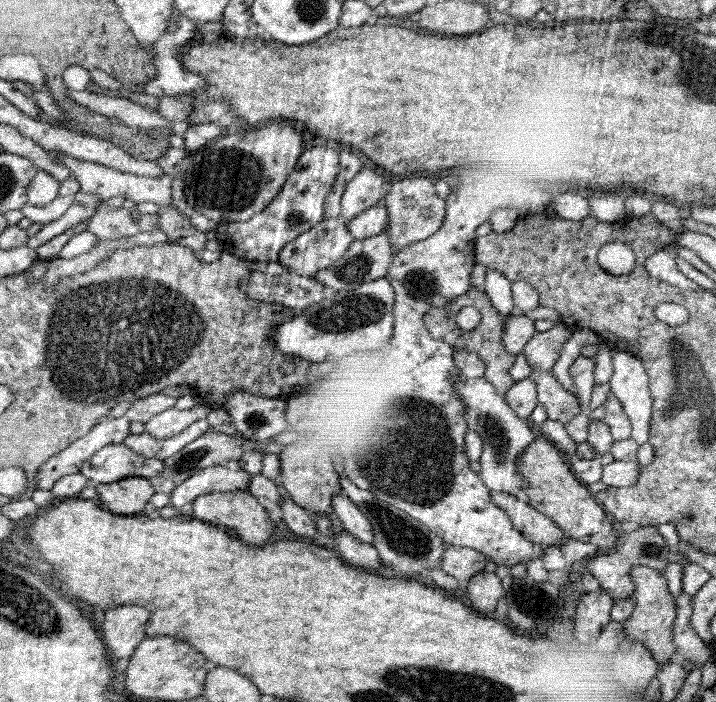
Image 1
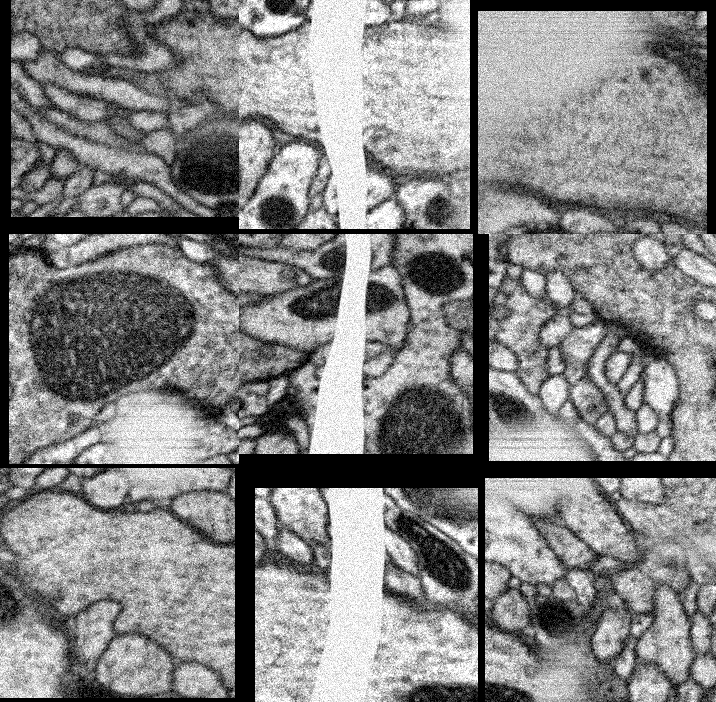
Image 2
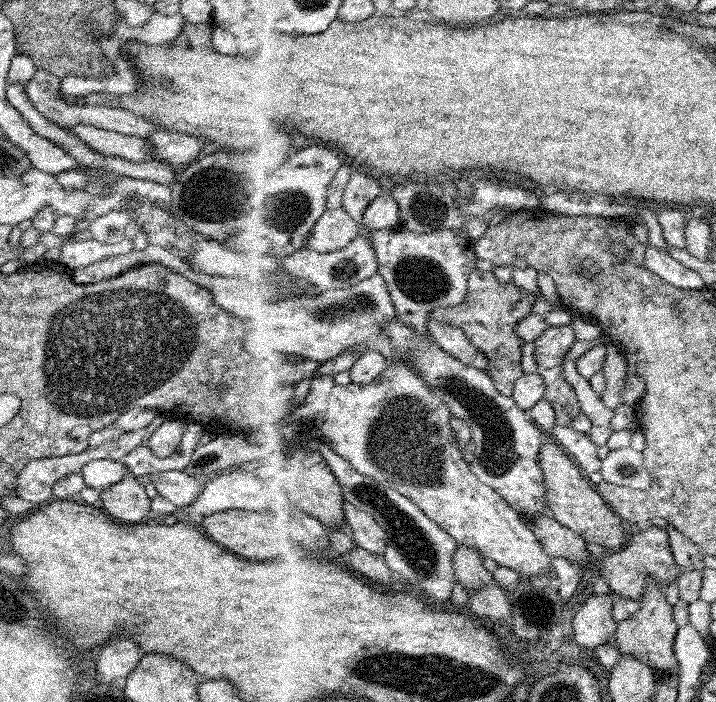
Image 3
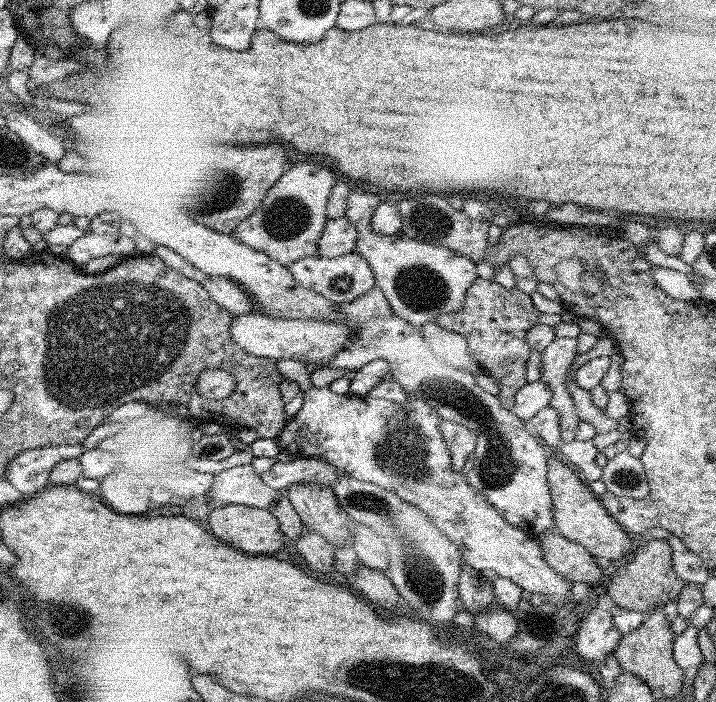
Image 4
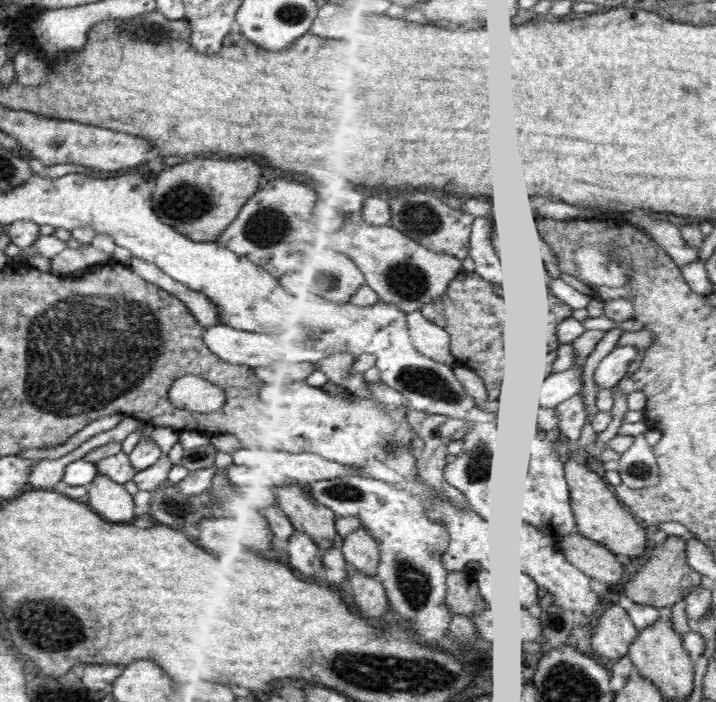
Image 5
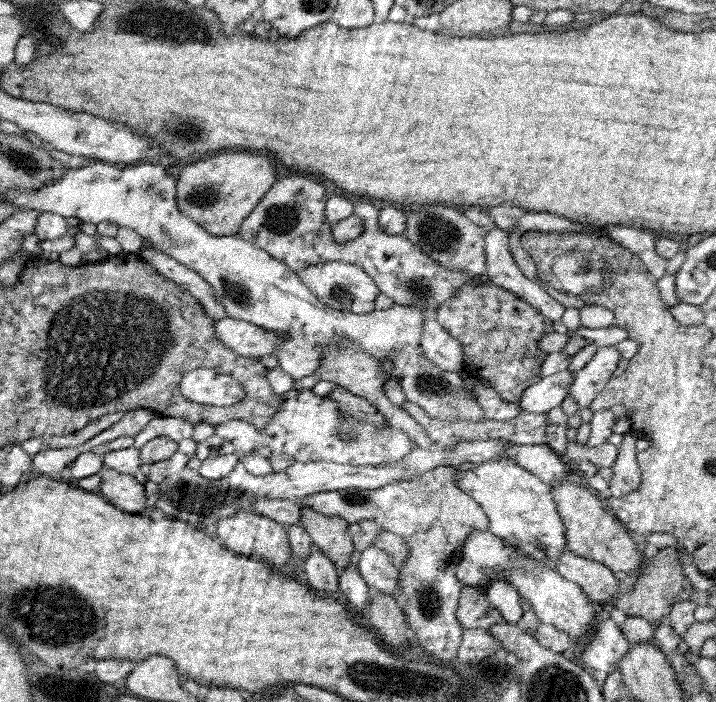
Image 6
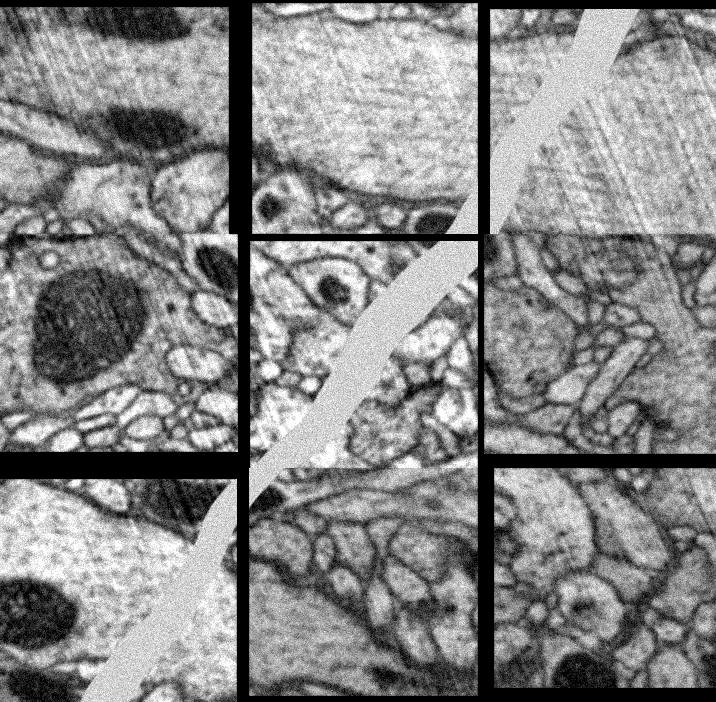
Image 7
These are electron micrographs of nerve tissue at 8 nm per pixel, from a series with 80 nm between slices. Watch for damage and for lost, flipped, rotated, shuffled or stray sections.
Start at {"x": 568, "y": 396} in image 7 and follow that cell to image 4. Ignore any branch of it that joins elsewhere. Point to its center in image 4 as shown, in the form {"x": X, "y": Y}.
{"x": 533, "y": 397}

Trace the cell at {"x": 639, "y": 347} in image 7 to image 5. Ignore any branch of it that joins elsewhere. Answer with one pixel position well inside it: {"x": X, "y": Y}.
{"x": 616, "y": 365}

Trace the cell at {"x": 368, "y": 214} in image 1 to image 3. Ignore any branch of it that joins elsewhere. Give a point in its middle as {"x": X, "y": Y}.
{"x": 383, "y": 213}

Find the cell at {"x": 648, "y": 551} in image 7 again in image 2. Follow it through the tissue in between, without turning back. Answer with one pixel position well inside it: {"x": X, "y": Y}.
{"x": 583, "y": 507}

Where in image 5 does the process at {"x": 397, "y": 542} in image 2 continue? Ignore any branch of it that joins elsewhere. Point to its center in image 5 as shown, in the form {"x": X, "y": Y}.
{"x": 361, "y": 551}

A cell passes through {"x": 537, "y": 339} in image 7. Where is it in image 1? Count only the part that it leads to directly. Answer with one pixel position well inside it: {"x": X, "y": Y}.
{"x": 486, "y": 340}

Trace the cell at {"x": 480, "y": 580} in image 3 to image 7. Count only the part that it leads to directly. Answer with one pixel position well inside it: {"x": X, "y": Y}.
{"x": 498, "y": 605}

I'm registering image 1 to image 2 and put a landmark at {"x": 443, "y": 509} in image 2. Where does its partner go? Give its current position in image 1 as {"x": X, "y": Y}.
{"x": 408, "y": 488}

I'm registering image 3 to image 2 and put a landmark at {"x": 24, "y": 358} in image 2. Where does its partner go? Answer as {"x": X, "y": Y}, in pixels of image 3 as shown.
{"x": 34, "y": 372}

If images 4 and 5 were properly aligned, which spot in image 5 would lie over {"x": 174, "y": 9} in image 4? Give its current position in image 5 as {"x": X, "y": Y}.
{"x": 153, "y": 18}

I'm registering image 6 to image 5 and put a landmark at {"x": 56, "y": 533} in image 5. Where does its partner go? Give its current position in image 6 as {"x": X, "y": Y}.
{"x": 69, "y": 524}

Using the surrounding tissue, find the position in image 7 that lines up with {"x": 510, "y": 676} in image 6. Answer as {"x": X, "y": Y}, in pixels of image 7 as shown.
{"x": 536, "y": 669}

